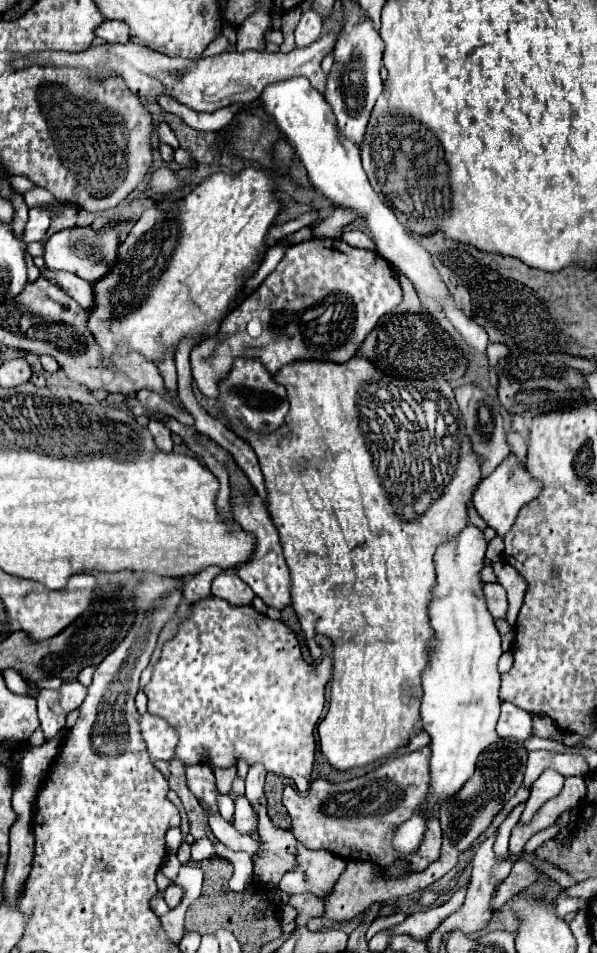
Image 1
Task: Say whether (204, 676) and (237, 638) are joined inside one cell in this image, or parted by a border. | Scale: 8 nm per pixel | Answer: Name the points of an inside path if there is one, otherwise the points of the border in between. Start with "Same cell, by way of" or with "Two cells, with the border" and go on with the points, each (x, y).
Same cell, by way of (218, 660)

